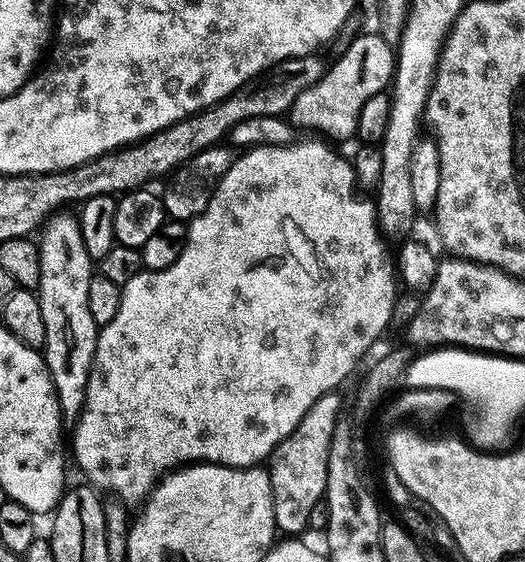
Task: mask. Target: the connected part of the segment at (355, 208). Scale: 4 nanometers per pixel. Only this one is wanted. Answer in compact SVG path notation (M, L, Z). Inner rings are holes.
M319 139L308 140L305 144L293 142L283 144L282 146L274 146L266 144L263 146L253 146L243 154L237 155L236 161L228 167L226 174L218 182L218 186L212 191L210 198L210 206L206 206L206 210L202 210L202 214L198 214L198 218L194 218L188 224L188 241L184 243L182 254L178 254L178 262L174 262L174 266L170 266L166 270L158 270L157 272L149 272L147 270L138 273L134 278L130 278L130 282L122 285L120 290L120 305L118 306L118 314L114 314L114 318L109 324L103 325L99 329L96 338L96 353L94 354L94 362L90 370L90 378L86 386L86 398L84 399L84 409L80 411L80 417L74 421L76 433L71 433L70 436L70 452L76 455L76 464L84 471L84 476L89 485L95 486L97 489L103 490L105 493L113 492L113 497L119 498L121 501L129 502L128 500L143 501L148 493L156 487L158 481L167 476L169 472L190 464L225 464L227 468L250 468L260 466L271 457L272 451L276 449L282 442L282 438L286 438L286 434L290 434L290 430L294 430L294 426L298 426L298 422L302 422L302 414L306 414L306 410L310 410L310 406L314 406L314 402L318 402L318 398L322 398L328 392L335 392L341 386L340 383L351 374L356 368L356 363L367 354L372 348L372 343L383 334L392 324L392 307L398 295L398 276L394 271L394 266L388 262L388 252L386 241L380 234L380 226L376 222L376 210L371 199L359 200L356 197L358 193L358 185L356 175L352 173L351 163L347 159L343 160L338 153L327 143L321 142Z

